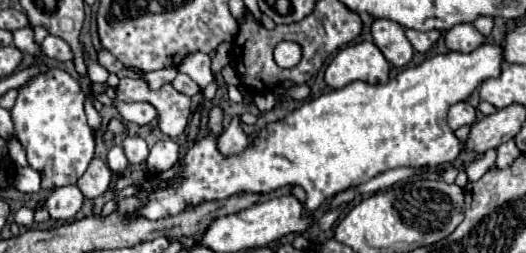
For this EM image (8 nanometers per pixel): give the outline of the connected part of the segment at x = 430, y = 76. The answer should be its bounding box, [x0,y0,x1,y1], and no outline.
[133,43,501,221]

